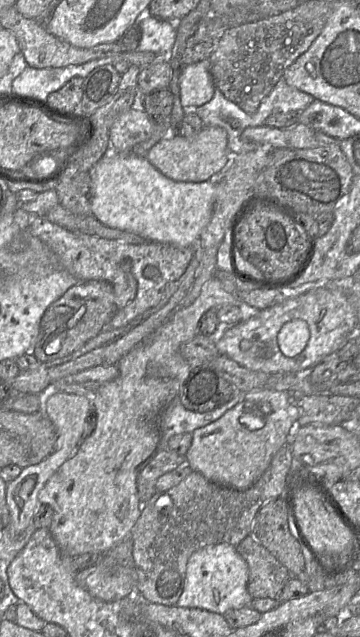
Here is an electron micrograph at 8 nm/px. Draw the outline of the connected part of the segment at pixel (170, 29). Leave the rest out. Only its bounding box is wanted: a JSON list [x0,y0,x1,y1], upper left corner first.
[136,16,176,58]

